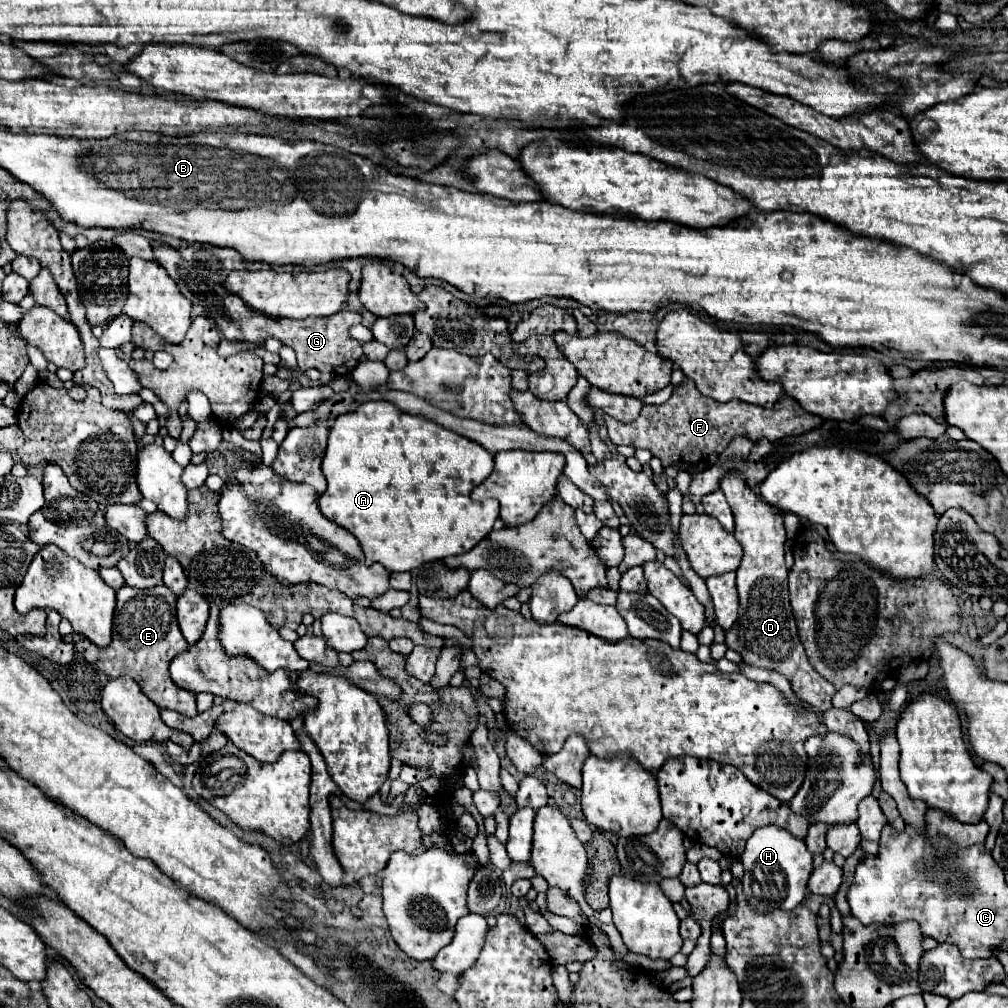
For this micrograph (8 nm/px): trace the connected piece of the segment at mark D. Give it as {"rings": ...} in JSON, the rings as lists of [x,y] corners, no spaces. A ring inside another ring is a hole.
{"rings":[[[729,473],[721,479],[721,491],[735,515],[735,539],[741,543],[745,555],[737,569],[737,591],[739,591],[739,619],[725,633],[725,645],[741,655],[747,665],[773,669],[783,673],[793,693],[813,705],[817,711],[831,709],[835,687],[827,683],[817,671],[811,669],[805,649],[799,643],[797,625],[791,613],[787,595],[787,565],[785,565],[785,527],[781,513],[773,505],[765,503],[755,495],[743,481],[741,475]]]}

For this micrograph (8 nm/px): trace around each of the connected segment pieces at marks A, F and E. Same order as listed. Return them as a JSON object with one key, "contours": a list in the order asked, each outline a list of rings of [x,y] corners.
{"contours":[[[[365,401],[355,411],[335,419],[321,471],[327,477],[327,491],[319,497],[321,513],[357,537],[367,565],[381,563],[391,573],[411,571],[423,563],[473,549],[499,517],[499,501],[485,499],[479,503],[469,497],[473,487],[493,471],[493,455],[483,445],[423,415],[405,413],[389,401]]],[[[683,379],[681,385],[675,387],[671,399],[663,405],[645,405],[641,415],[633,423],[623,423],[613,419],[611,415],[603,413],[603,409],[593,409],[595,417],[601,417],[609,439],[615,445],[631,445],[635,449],[649,449],[653,457],[659,457],[663,467],[675,465],[675,463],[689,463],[697,465],[711,453],[723,453],[723,449],[731,443],[733,437],[747,437],[751,441],[757,441],[761,437],[767,437],[769,441],[777,441],[787,435],[805,433],[817,425],[821,425],[821,419],[817,415],[809,415],[801,405],[785,395],[781,401],[777,401],[775,409],[763,409],[751,403],[743,403],[739,399],[731,399],[727,403],[719,403],[715,399],[709,399],[701,395],[691,379]]],[[[125,585],[117,591],[117,609],[111,645],[97,647],[79,633],[71,635],[71,643],[89,663],[97,665],[105,675],[109,677],[131,675],[139,683],[143,693],[161,709],[173,709],[177,713],[193,717],[197,715],[195,693],[177,687],[169,677],[169,661],[189,647],[177,625],[175,599],[177,595],[165,589],[165,585],[157,585],[153,589],[143,591]]]]}

